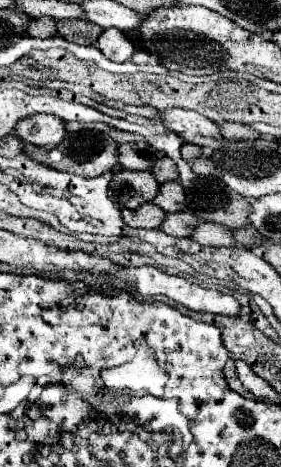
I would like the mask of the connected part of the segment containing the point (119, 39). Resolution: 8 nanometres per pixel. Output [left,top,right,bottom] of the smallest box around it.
[96,29,136,63]

